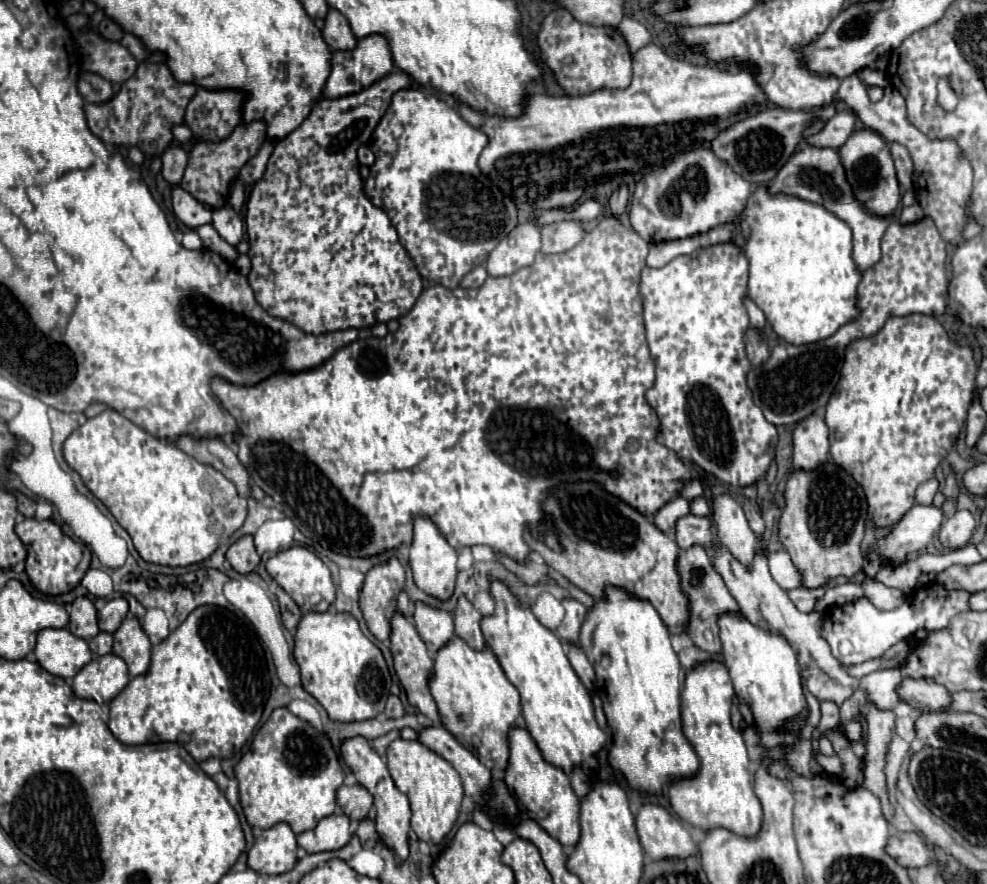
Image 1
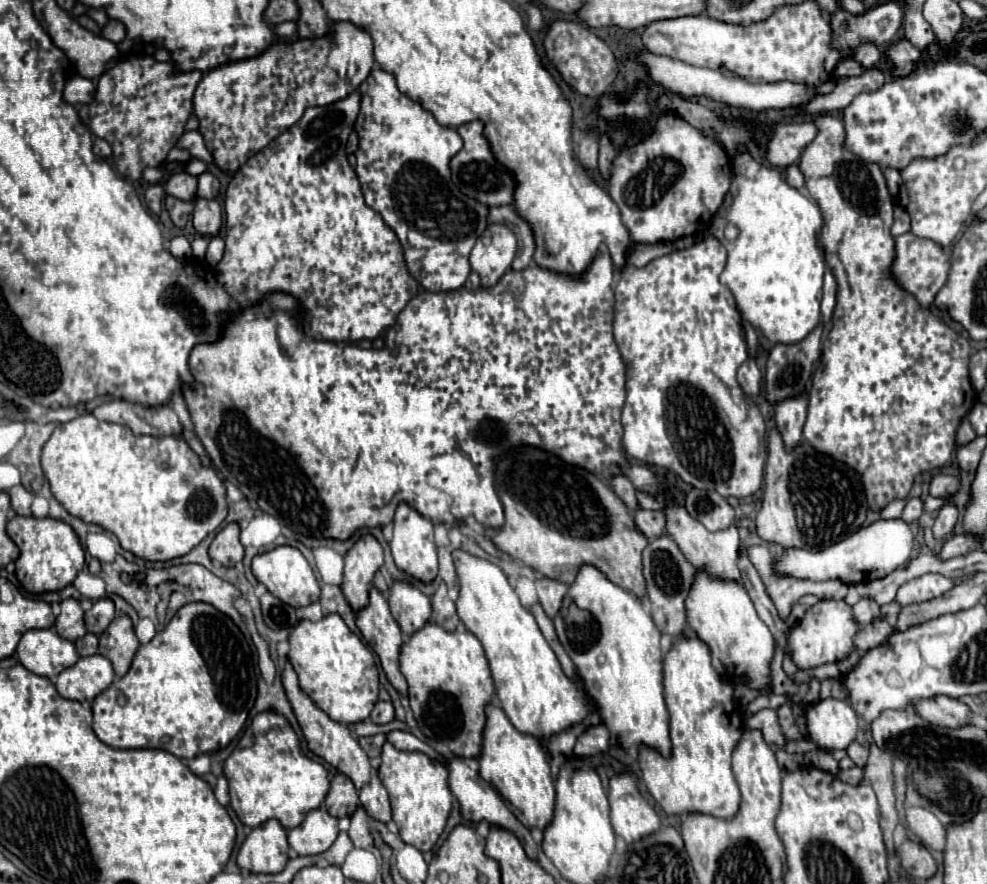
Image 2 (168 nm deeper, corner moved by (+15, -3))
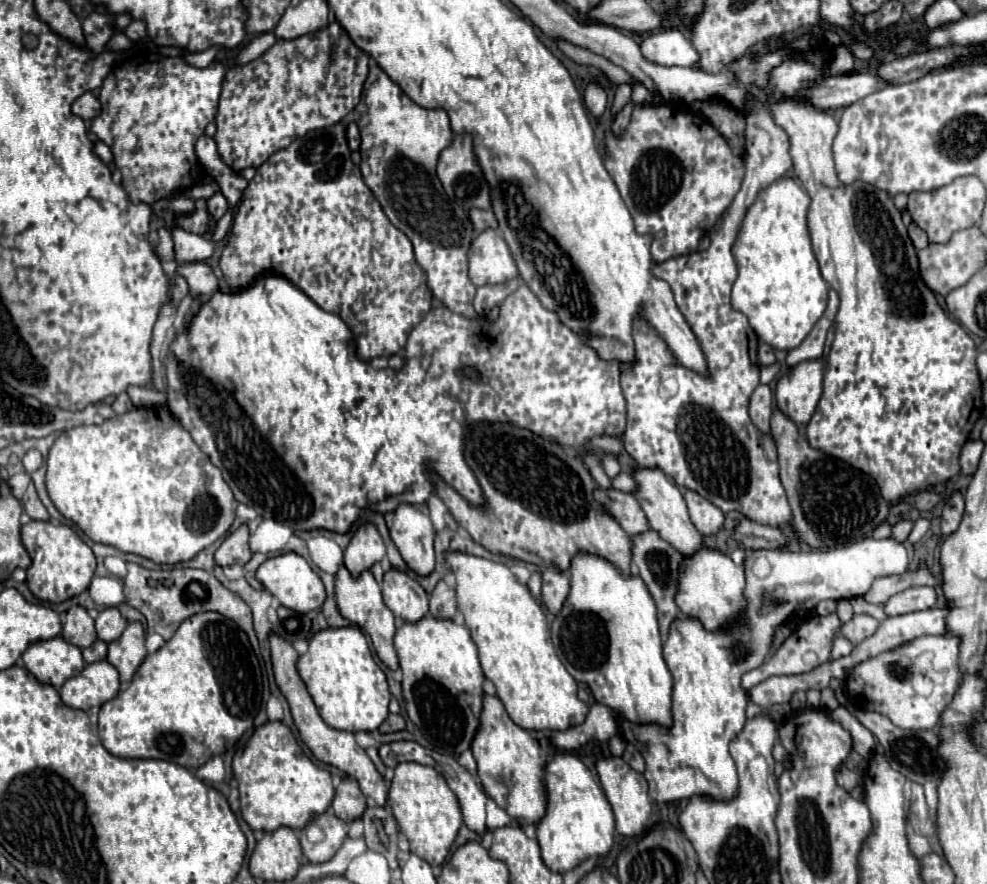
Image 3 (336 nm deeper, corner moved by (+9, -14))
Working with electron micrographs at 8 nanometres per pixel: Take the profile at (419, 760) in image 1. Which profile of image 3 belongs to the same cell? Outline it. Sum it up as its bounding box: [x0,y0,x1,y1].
[389,763,463,867]

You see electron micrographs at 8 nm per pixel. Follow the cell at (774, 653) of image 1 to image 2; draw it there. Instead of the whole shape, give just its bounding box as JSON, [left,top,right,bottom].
[685,568,775,688]

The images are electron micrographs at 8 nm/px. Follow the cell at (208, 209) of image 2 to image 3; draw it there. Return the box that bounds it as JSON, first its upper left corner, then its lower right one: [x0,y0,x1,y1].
[207,193,229,221]

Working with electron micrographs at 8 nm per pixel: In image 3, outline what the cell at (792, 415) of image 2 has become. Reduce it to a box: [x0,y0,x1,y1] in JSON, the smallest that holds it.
[775,361,823,431]

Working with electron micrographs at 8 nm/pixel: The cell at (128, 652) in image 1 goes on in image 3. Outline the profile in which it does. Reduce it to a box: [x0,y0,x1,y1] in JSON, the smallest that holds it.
[107,623,147,681]

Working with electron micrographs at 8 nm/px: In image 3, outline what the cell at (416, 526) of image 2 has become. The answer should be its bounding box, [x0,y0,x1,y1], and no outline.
[389,505,435,577]

